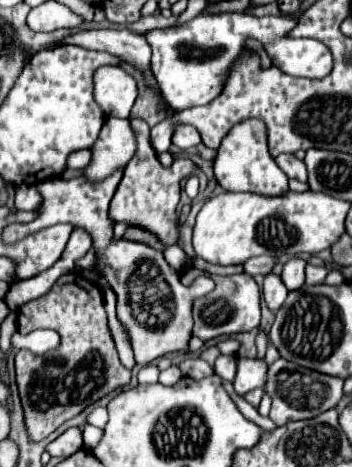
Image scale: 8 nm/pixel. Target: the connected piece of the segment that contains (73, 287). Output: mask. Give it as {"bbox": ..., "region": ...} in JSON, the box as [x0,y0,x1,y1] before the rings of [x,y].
{"bbox":[16,273,130,441],"region":[[[70,273],[68,277],[62,277],[54,283],[54,287],[38,297],[22,305],[17,311],[17,330],[22,335],[36,329],[54,329],[60,335],[60,345],[54,351],[48,351],[46,355],[34,355],[28,349],[22,349],[16,353],[16,381],[20,389],[20,399],[24,407],[26,427],[34,441],[46,439],[52,431],[56,431],[64,421],[76,417],[80,411],[84,411],[88,405],[96,403],[104,395],[112,393],[114,389],[126,387],[130,383],[130,371],[120,363],[112,333],[108,329],[108,315],[104,309],[104,297],[100,287],[94,283],[88,283],[82,275]]]}

